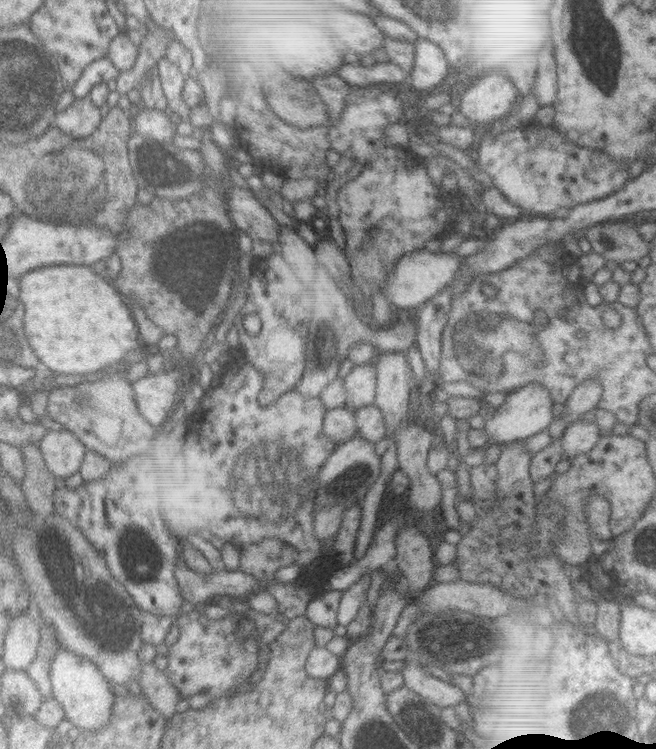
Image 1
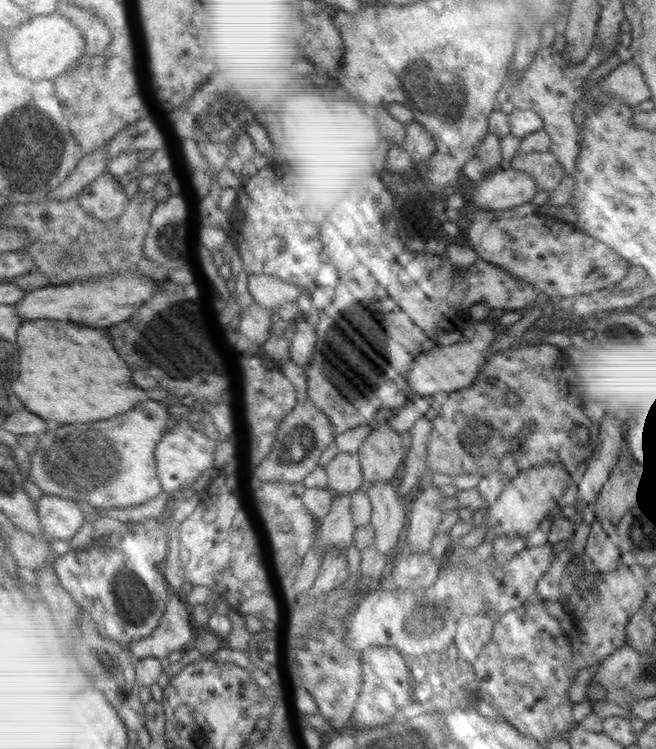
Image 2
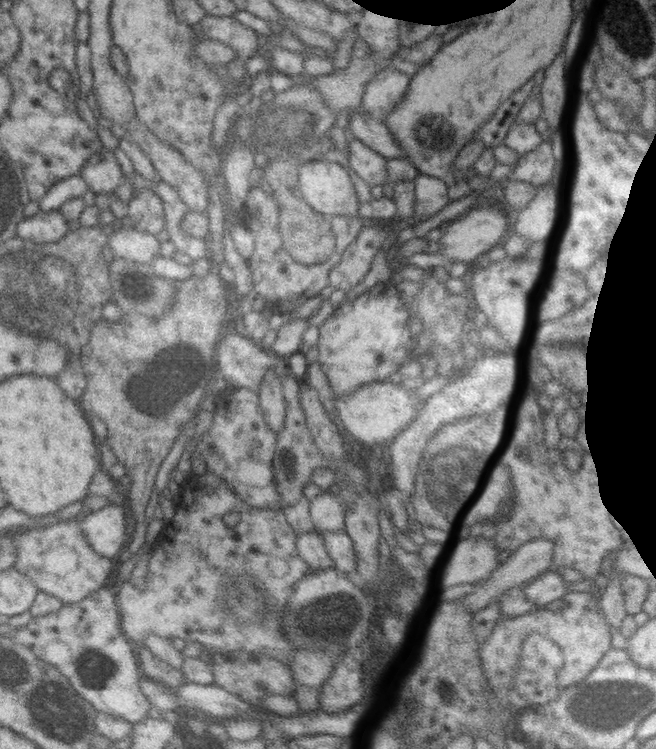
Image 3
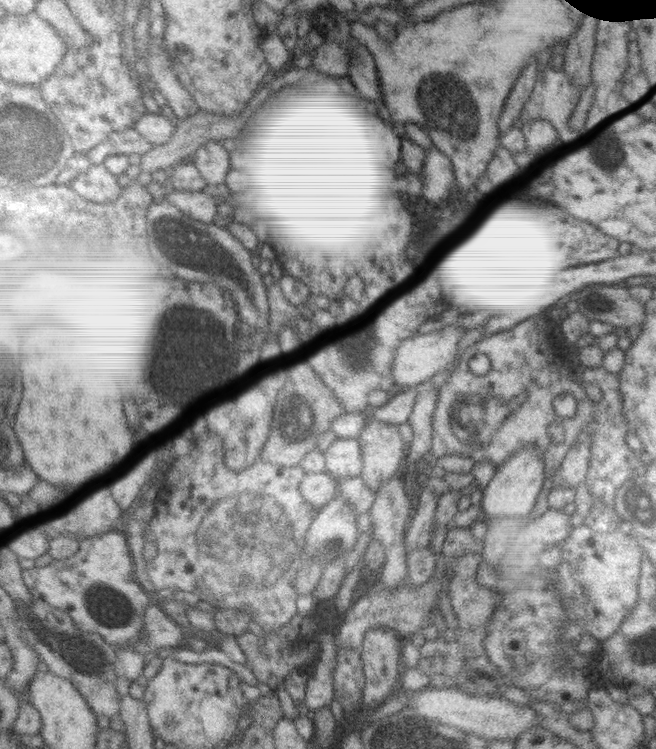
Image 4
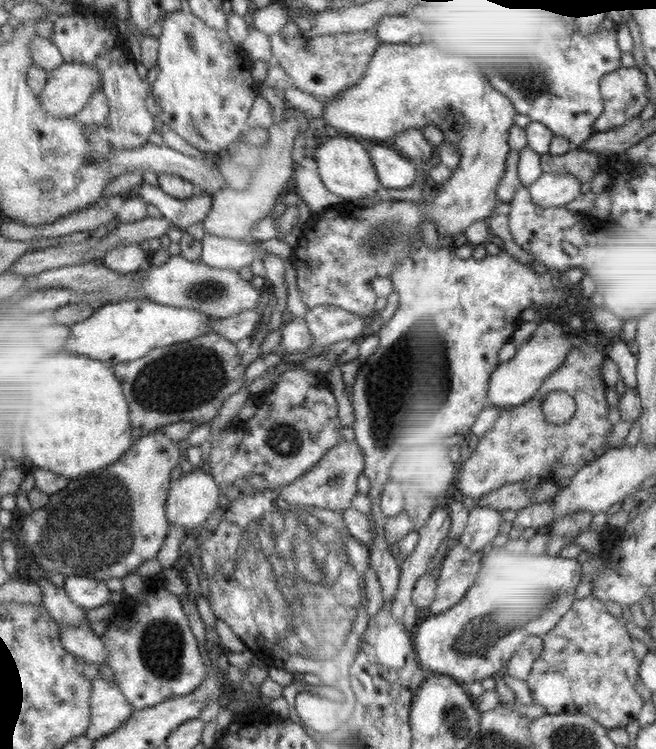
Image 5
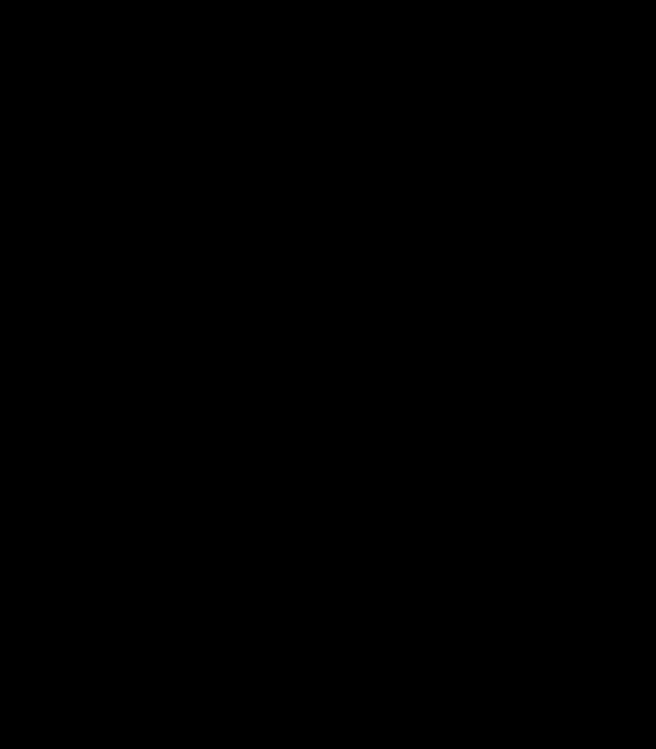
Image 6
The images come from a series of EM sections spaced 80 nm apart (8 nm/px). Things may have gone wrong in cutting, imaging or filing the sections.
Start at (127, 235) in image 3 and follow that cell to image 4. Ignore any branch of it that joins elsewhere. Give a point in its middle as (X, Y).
(196, 204)

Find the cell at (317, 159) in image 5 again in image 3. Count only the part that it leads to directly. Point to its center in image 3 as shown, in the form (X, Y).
(325, 186)

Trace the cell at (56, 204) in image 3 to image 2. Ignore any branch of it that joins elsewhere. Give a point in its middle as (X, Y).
(140, 135)

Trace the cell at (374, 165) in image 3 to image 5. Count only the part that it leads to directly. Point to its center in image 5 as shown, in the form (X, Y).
(396, 172)

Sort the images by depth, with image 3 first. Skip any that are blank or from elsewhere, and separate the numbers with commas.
3, 1, 4, 2, 5

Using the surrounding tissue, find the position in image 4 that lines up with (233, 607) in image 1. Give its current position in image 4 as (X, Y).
(209, 655)

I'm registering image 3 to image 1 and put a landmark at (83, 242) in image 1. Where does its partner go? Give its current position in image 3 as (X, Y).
(47, 349)

